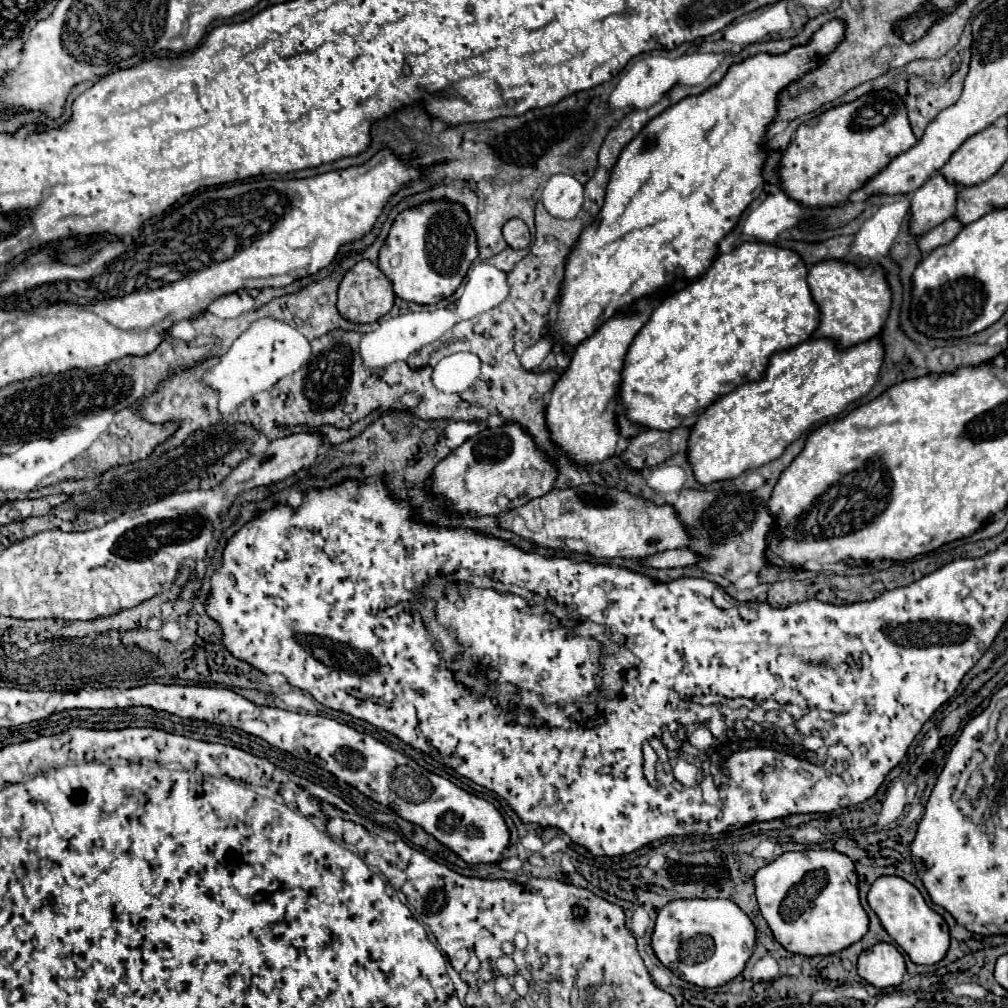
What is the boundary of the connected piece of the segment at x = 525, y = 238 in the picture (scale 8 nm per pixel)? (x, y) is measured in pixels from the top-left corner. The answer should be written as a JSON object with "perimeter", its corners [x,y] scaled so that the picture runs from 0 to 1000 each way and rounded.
{"perimeter":[[[507,216],[501,224],[499,224],[499,236],[501,240],[509,246],[509,248],[517,248],[523,246],[527,240],[527,232],[523,222],[517,216]]]}

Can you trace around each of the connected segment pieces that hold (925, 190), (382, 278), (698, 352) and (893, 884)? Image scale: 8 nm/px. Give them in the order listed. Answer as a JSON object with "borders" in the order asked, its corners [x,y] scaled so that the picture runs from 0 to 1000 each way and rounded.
{"borders":[[[[932,173],[924,175],[914,187],[910,187],[904,196],[902,232],[912,236],[914,232],[943,216],[947,210],[949,190],[951,187]]],[[[360,258],[356,262],[352,262],[342,276],[336,282],[336,298],[334,298],[334,308],[336,312],[352,321],[360,321],[360,319],[374,319],[378,313],[382,313],[390,304],[392,292],[390,292],[390,284],[388,278],[376,268],[372,266],[366,258]]],[[[735,240],[727,250],[713,252],[707,258],[705,266],[695,276],[691,276],[689,280],[684,280],[680,286],[676,286],[674,290],[662,294],[660,298],[656,298],[654,304],[648,306],[646,315],[632,329],[632,333],[628,335],[628,339],[626,339],[622,351],[620,351],[620,361],[618,361],[618,367],[616,367],[616,383],[614,383],[614,401],[618,403],[620,413],[628,421],[634,421],[634,423],[640,423],[640,425],[650,425],[650,427],[668,427],[672,423],[682,423],[684,425],[684,423],[688,423],[684,419],[689,419],[691,413],[701,403],[705,403],[711,395],[727,389],[731,383],[739,381],[739,379],[747,379],[747,377],[757,375],[759,361],[763,359],[763,355],[769,349],[783,347],[783,345],[803,337],[803,333],[807,331],[807,327],[811,323],[813,323],[813,306],[807,300],[807,296],[805,296],[805,290],[803,290],[803,284],[801,284],[801,266],[795,260],[793,252],[785,250],[785,248],[777,248],[777,246],[765,244],[765,242],[757,242],[757,240]]],[[[874,869],[866,875],[860,887],[862,899],[872,909],[880,927],[900,944],[908,956],[930,956],[941,940],[941,919],[928,903],[924,903],[916,887],[892,869]]]]}

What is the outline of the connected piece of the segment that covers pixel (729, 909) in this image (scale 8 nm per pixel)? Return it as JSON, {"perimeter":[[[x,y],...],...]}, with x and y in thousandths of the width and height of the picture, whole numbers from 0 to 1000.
{"perimeter":[[[688,891],[668,893],[654,903],[646,938],[652,950],[674,970],[697,978],[717,978],[733,968],[749,942],[751,921],[745,911],[725,893]]]}

